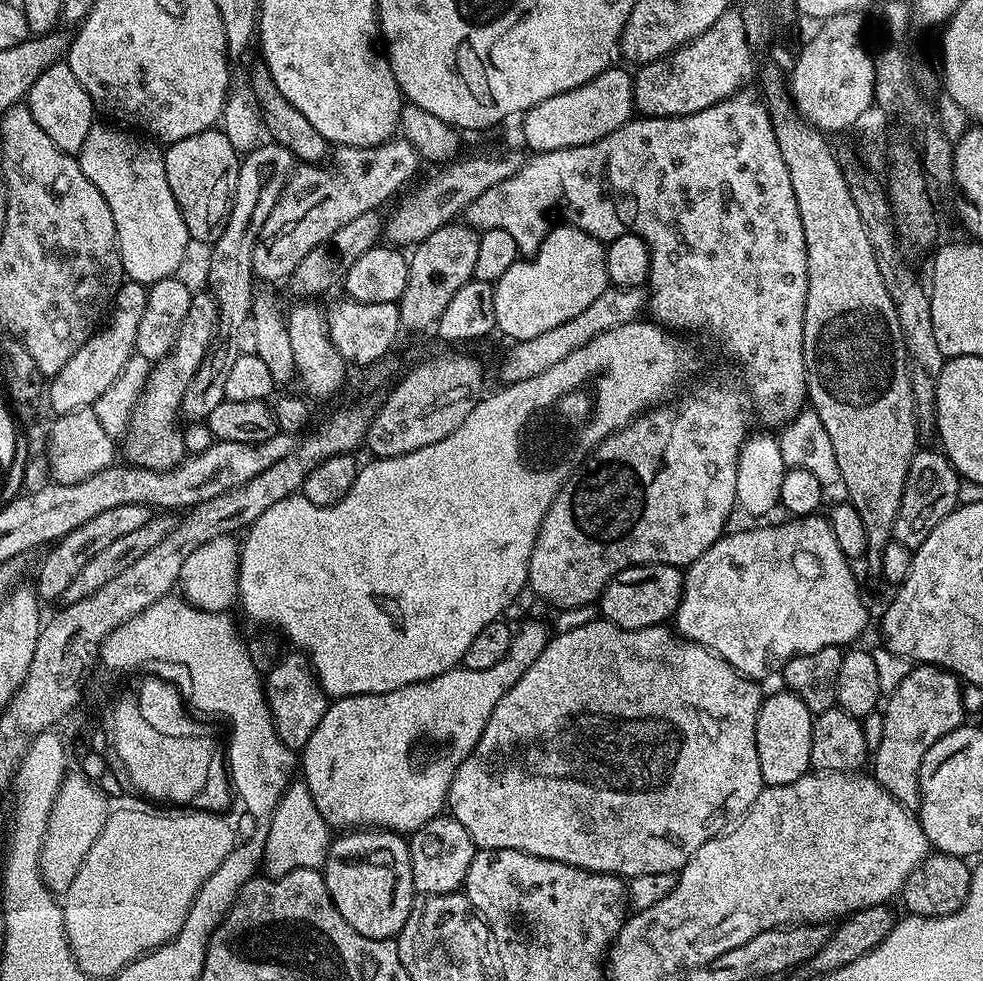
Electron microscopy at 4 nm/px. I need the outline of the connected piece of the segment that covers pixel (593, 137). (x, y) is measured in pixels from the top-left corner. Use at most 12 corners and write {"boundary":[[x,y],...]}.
{"boundary":[[620,67],[523,113],[531,151],[593,144],[633,119]]}

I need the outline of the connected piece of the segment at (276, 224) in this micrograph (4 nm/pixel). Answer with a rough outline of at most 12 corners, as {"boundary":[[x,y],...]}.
{"boundary":[[393,138],[344,148],[344,180],[301,163],[268,210],[252,271],[291,277],[422,164]]}

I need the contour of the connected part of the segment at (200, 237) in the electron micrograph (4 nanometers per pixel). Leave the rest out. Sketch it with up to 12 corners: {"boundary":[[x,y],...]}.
{"boundary":[[219,127],[162,152],[193,241],[226,230],[241,153]]}

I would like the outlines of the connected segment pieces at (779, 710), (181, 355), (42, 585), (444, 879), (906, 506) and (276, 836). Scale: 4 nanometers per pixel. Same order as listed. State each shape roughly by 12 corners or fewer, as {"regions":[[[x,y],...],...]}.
{"regions":[[[787,690],[763,697],[758,766],[769,788],[812,768],[814,714]],[[197,291],[174,346],[151,369],[126,441],[133,465],[162,472],[186,451],[180,403],[217,339]],[[143,503],[114,506],[51,545],[34,581],[63,597],[94,554],[148,524]],[[451,814],[410,836],[412,883],[430,896],[463,889],[478,851]],[[917,451],[895,543],[916,549],[958,507],[961,477],[943,451]],[[289,783],[266,832],[263,871],[319,869],[330,826]]]}

